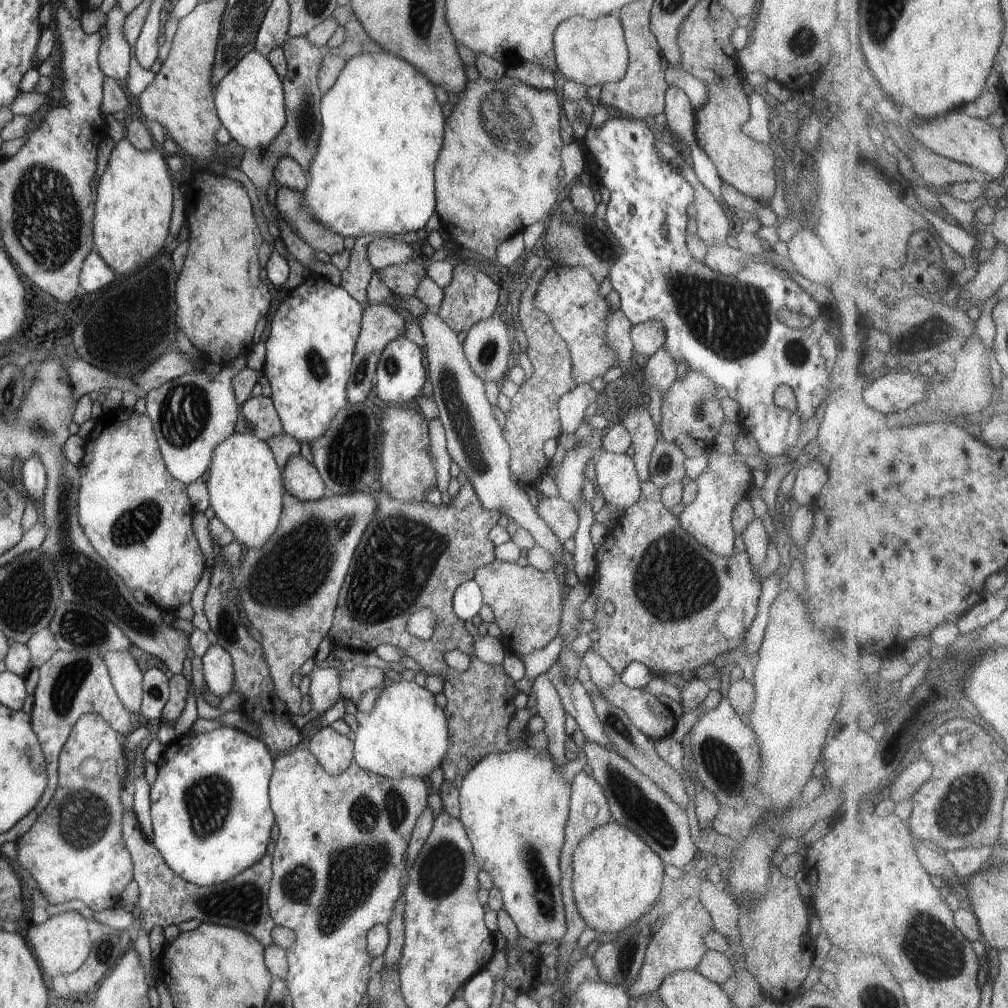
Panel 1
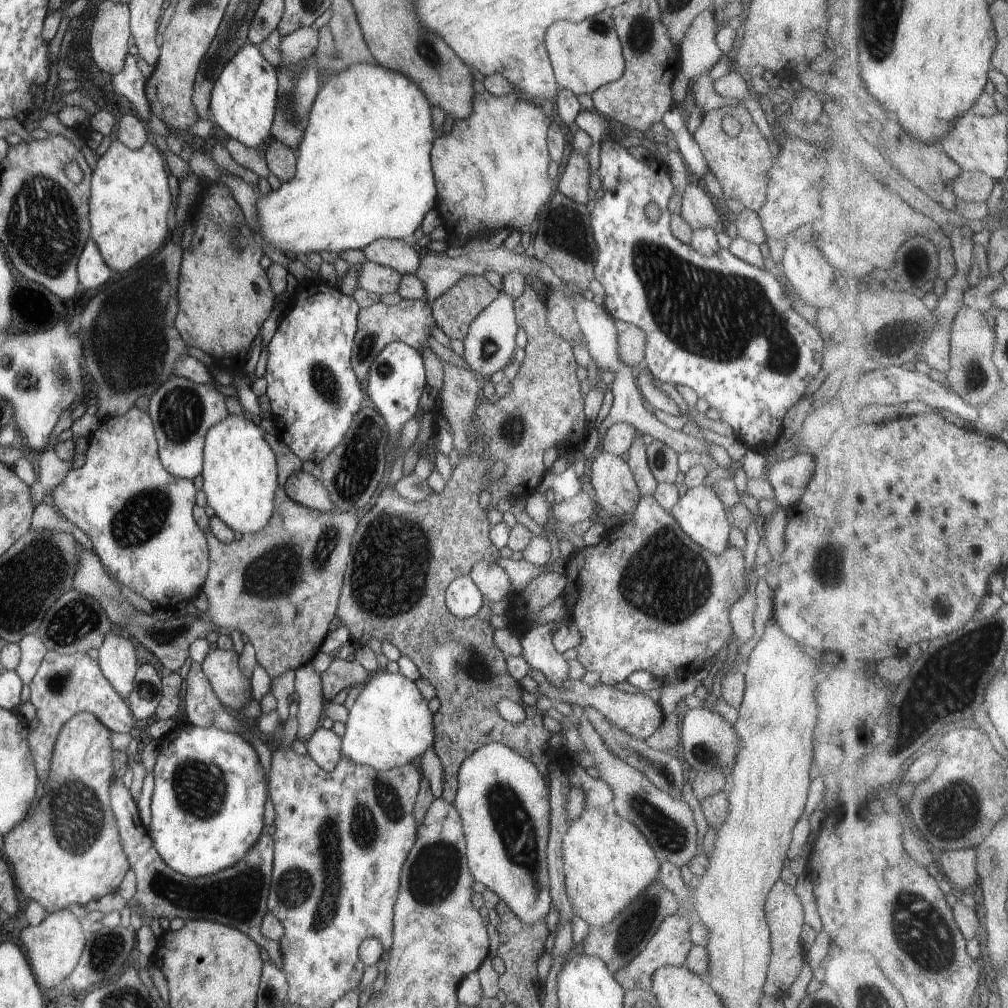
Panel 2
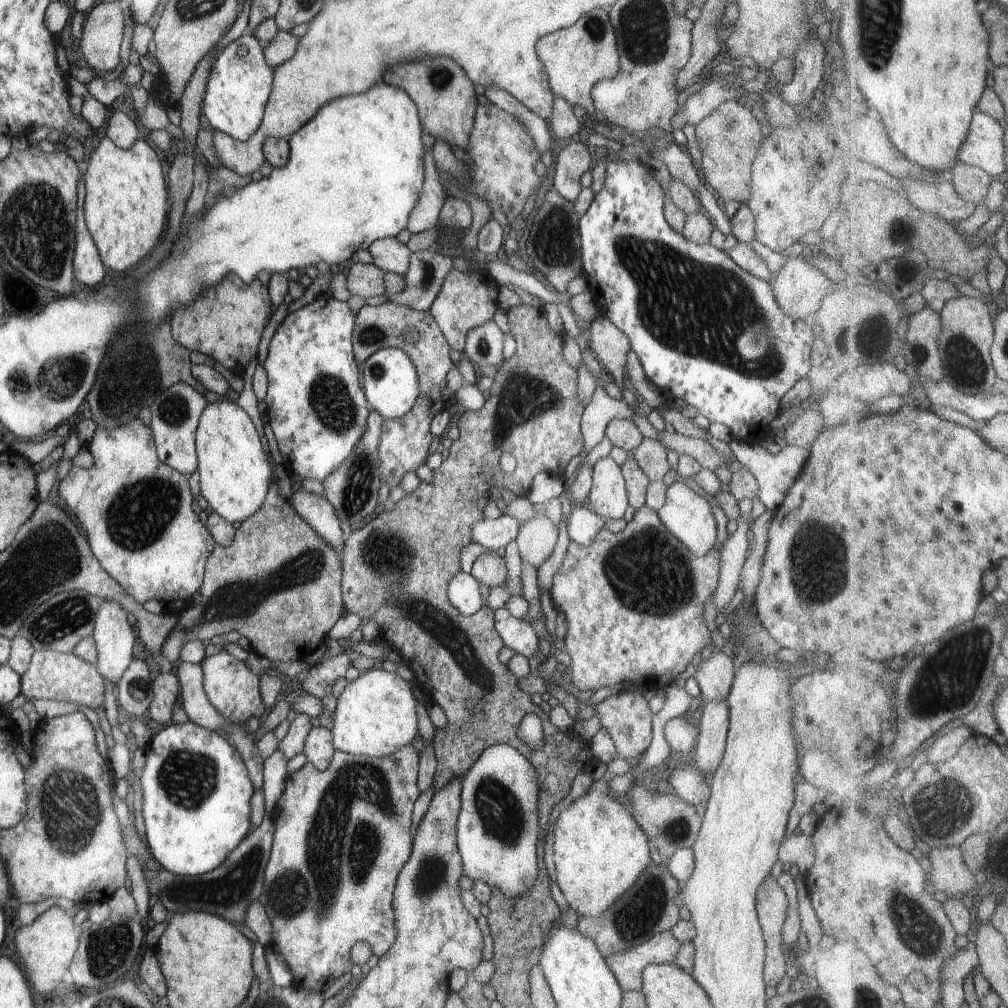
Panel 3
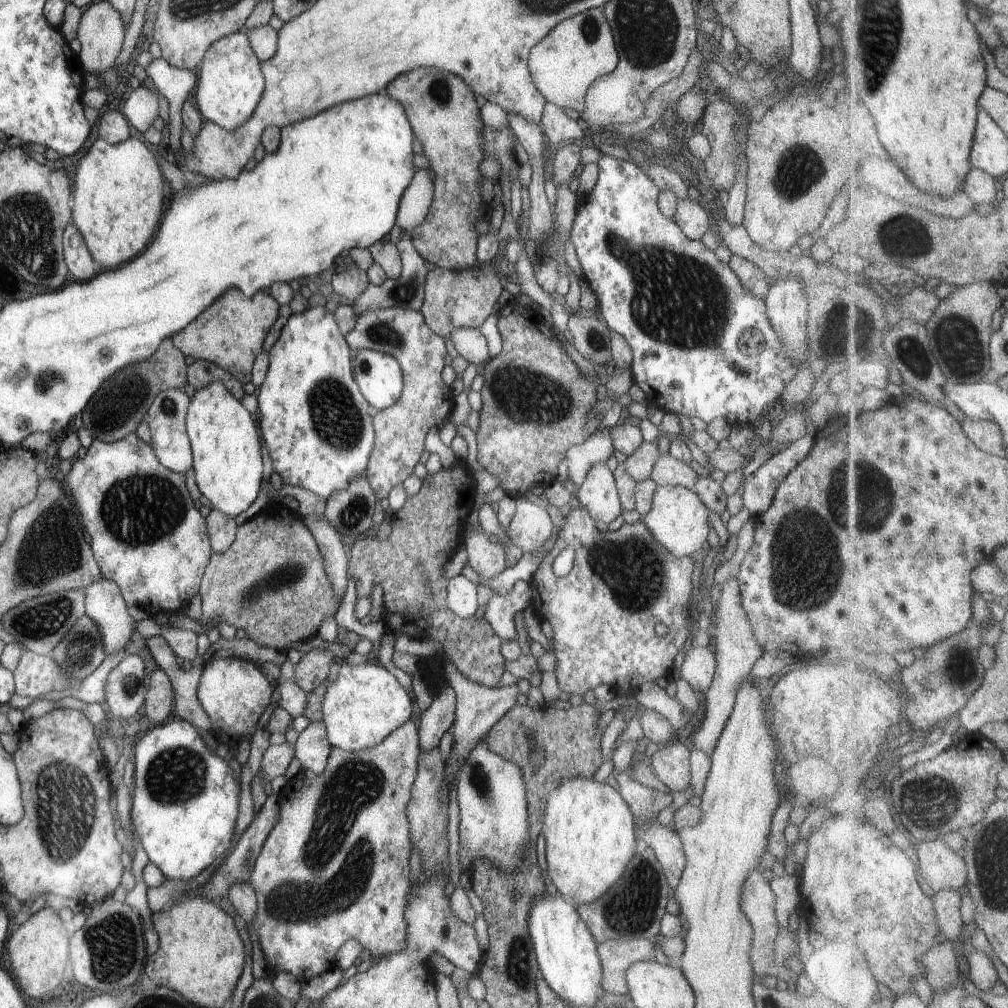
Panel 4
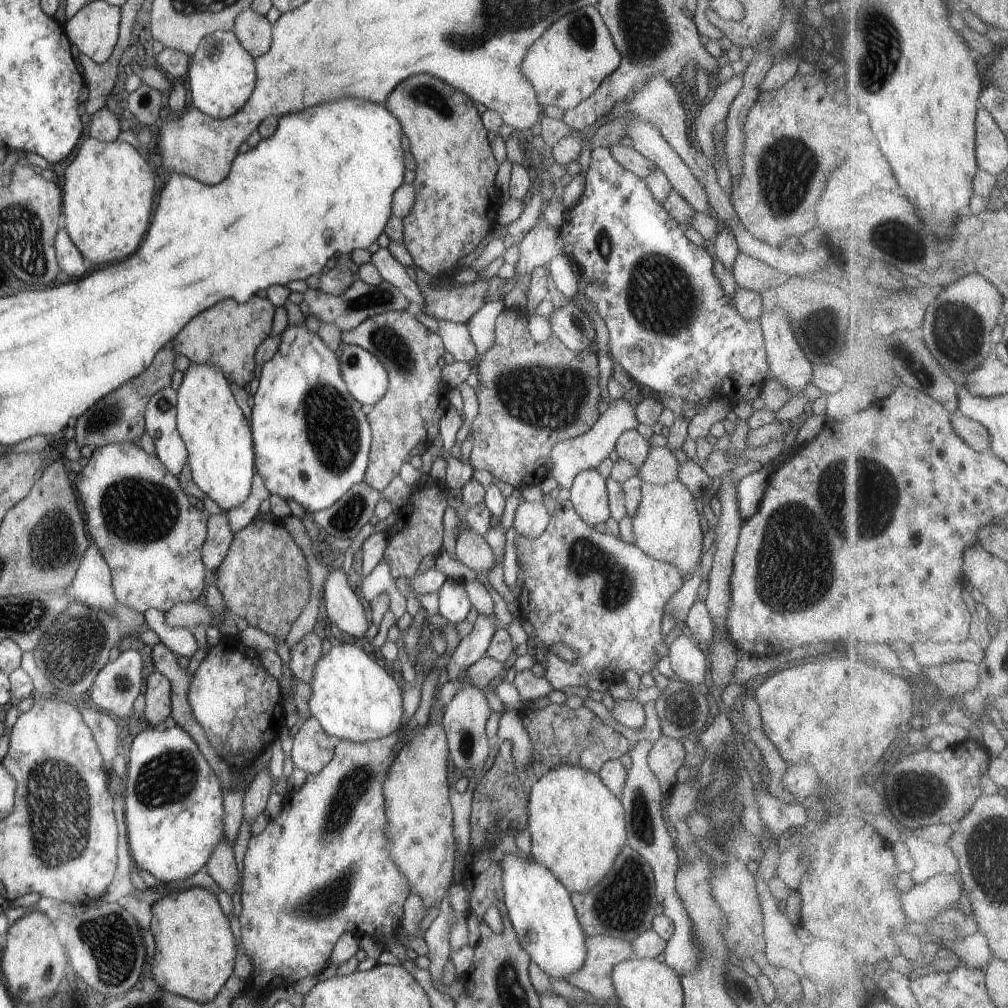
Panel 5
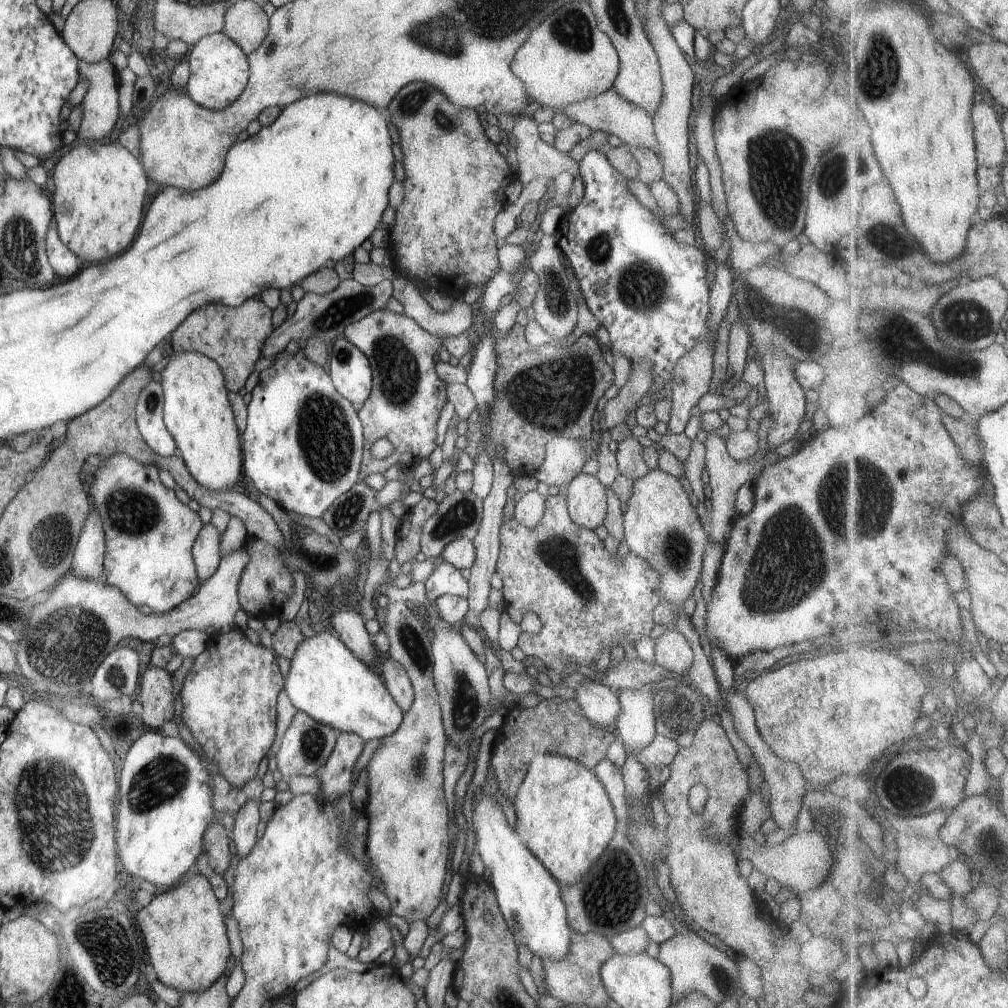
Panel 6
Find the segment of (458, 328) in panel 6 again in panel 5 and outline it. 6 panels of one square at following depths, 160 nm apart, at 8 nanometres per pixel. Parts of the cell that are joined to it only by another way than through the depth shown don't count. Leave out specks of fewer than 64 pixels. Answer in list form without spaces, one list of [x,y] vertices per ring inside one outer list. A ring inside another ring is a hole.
[[[379,247],[371,253],[370,262],[373,263],[383,281],[398,288],[409,302],[414,302],[422,310],[423,295],[418,289],[416,281],[406,273],[406,267],[393,259],[387,247]]]

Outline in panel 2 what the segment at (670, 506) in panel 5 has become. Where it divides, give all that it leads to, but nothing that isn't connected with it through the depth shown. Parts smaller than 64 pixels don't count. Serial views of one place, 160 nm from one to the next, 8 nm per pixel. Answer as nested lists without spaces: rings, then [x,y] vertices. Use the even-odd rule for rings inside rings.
[[[701,484],[687,489],[685,495],[677,499],[669,512],[683,529],[683,532],[688,534],[693,542],[696,542],[710,553],[714,555],[721,554],[729,546],[727,536],[729,536],[731,524],[727,522],[725,507],[713,490],[713,486]]]

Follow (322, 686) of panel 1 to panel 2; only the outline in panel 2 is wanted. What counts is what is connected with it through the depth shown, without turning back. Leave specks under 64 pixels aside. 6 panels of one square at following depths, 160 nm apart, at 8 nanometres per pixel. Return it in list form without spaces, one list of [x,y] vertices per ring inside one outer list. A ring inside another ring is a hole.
[[[311,661],[294,670],[294,691],[298,696],[296,718],[298,729],[296,737],[306,740],[320,726],[323,702],[320,673],[313,669]]]

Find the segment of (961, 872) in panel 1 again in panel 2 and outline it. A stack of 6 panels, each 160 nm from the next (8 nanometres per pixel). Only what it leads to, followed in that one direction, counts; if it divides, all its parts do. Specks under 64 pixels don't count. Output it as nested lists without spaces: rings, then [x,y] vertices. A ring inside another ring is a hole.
[[[959,849],[945,851],[941,856],[941,870],[945,878],[961,888],[975,888],[977,878],[980,878],[976,864],[978,861],[977,849]]]

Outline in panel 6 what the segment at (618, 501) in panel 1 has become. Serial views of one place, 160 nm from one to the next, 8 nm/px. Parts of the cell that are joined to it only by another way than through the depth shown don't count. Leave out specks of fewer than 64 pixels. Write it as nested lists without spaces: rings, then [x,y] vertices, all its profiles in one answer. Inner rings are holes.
[[[579,473],[567,484],[566,507],[571,520],[593,531],[606,513],[605,487],[595,475]]]

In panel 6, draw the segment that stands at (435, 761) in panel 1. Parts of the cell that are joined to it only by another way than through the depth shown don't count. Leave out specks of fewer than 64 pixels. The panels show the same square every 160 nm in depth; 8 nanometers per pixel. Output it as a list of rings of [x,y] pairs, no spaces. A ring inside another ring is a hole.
[[[328,631],[305,637],[296,646],[283,690],[297,711],[339,732],[356,734],[364,742],[390,735],[404,717],[380,676]]]

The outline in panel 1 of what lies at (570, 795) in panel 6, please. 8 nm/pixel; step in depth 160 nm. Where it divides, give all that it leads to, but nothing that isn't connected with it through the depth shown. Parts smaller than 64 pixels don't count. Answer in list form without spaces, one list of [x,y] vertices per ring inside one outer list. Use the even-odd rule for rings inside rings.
[[[615,821],[589,831],[577,843],[571,853],[571,894],[574,903],[587,927],[597,933],[619,932],[646,914],[658,899],[658,895],[669,889],[663,873],[663,861],[632,830]]]

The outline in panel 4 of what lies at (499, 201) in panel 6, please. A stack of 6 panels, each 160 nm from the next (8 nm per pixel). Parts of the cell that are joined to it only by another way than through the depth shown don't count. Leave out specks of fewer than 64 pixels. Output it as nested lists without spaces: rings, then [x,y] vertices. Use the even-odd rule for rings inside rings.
[[[419,67],[392,78],[383,88],[383,92],[397,101],[406,112],[411,130],[420,142],[422,153],[429,161],[431,170],[435,173],[435,178],[432,179],[433,192],[429,210],[423,222],[409,231],[414,249],[431,268],[458,271],[474,267],[477,264],[476,242],[479,235],[475,233],[473,223],[477,219],[479,205],[483,202],[479,195],[479,185],[483,177],[479,174],[477,166],[483,160],[482,128],[484,124],[472,90],[462,81],[461,77],[449,71],[433,67]]]

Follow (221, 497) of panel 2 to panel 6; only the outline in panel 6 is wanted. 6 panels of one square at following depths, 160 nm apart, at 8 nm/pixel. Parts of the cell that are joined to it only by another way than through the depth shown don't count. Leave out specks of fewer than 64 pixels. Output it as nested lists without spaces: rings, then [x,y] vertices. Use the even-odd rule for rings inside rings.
[[[185,351],[174,355],[160,372],[164,425],[194,481],[212,491],[229,491],[242,472],[242,452],[224,374],[214,360],[201,353]]]

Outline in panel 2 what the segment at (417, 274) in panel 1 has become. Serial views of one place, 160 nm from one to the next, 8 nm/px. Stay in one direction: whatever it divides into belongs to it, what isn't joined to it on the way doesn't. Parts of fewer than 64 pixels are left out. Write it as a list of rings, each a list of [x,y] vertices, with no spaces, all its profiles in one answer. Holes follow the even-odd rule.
[[[365,260],[358,270],[356,281],[359,288],[381,295],[395,292],[400,278],[401,274],[396,270]]]

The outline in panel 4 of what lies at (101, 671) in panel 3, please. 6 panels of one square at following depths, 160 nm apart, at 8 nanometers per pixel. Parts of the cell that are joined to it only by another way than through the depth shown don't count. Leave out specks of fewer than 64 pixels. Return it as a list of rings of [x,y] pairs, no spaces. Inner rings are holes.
[[[101,576],[83,589],[84,611],[100,630],[104,653],[123,652],[134,629],[118,586]]]

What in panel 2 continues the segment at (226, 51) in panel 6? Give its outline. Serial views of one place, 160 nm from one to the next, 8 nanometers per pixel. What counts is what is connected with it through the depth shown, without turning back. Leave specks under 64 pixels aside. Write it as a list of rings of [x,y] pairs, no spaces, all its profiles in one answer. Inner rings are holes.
[[[245,43],[222,66],[213,83],[208,102],[208,119],[244,147],[266,144],[270,140],[270,126],[274,119],[278,93],[276,71],[263,58],[257,45]]]

